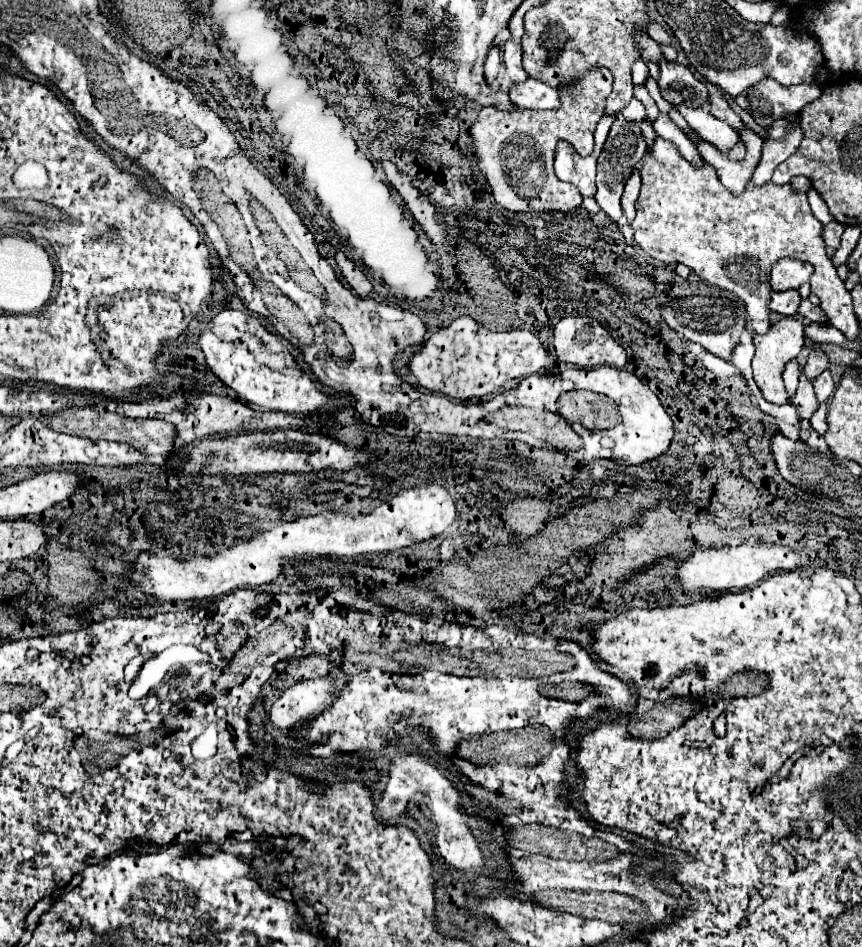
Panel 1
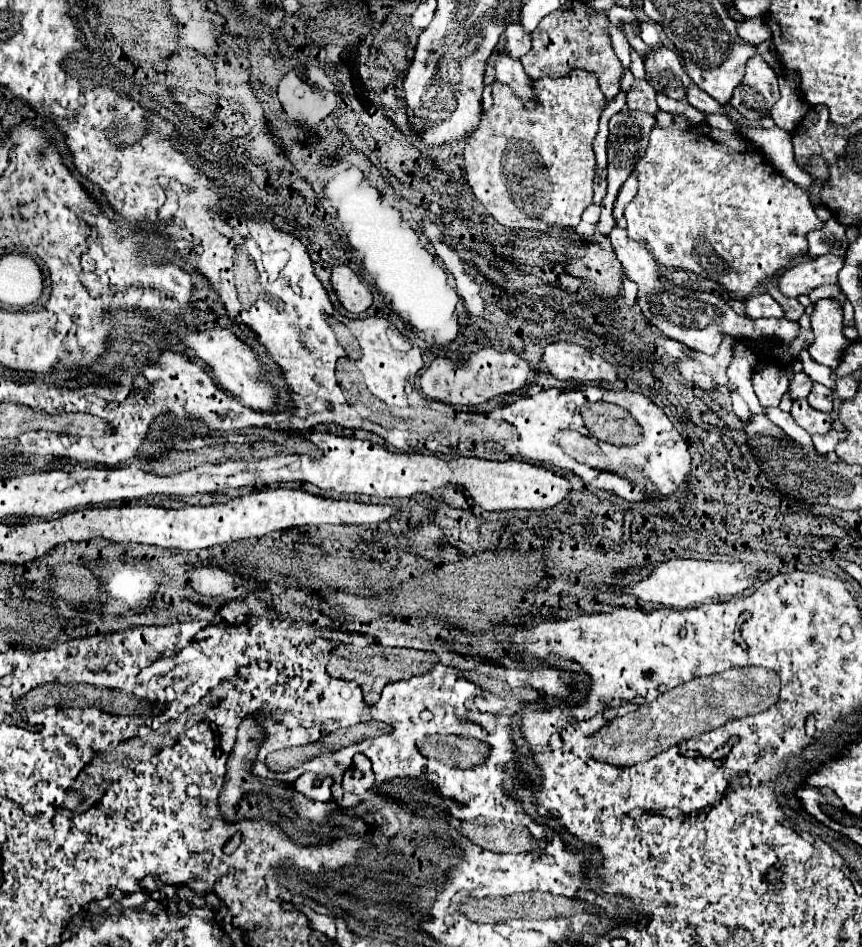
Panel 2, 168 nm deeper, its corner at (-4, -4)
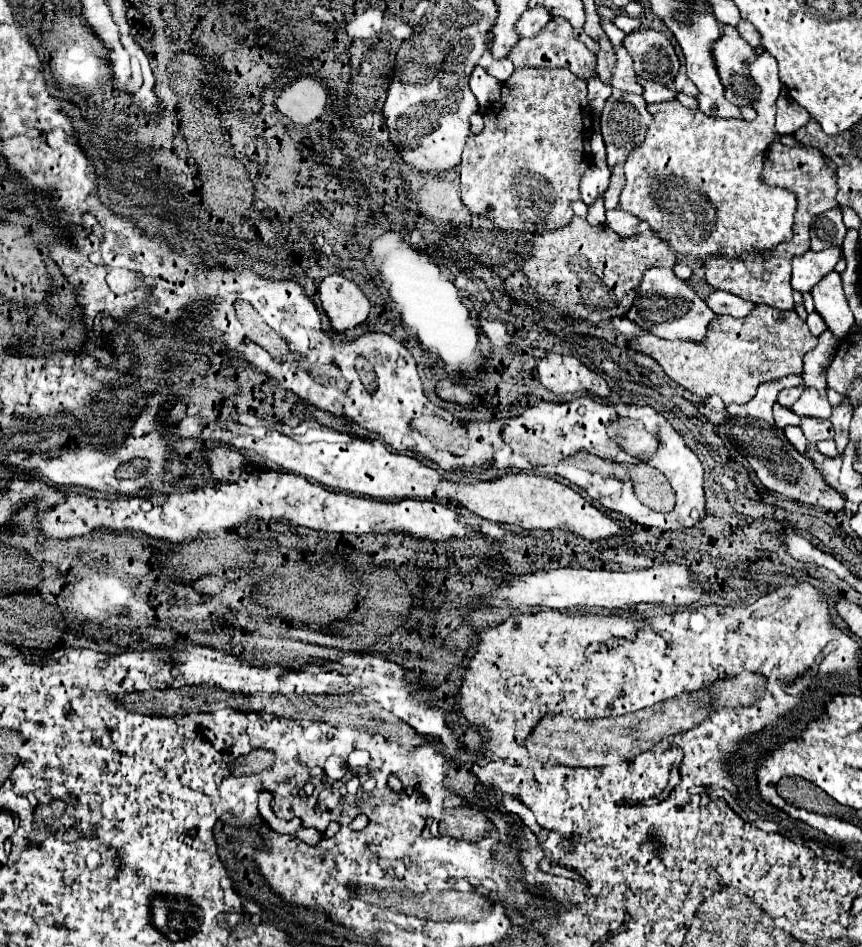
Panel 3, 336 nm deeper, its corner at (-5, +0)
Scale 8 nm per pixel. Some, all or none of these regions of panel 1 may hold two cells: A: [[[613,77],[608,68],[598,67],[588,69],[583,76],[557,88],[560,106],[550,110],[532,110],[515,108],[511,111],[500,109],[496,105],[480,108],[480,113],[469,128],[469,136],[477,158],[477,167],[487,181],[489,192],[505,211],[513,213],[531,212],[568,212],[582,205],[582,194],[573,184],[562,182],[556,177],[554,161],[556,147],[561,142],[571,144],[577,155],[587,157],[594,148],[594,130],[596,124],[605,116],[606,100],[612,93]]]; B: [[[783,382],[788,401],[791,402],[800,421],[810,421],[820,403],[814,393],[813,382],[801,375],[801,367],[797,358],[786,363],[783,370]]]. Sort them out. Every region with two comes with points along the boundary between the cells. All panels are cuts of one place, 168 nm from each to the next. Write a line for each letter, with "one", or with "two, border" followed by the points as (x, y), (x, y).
A: one
B: two, border (800, 374), (796, 388), (790, 401)

